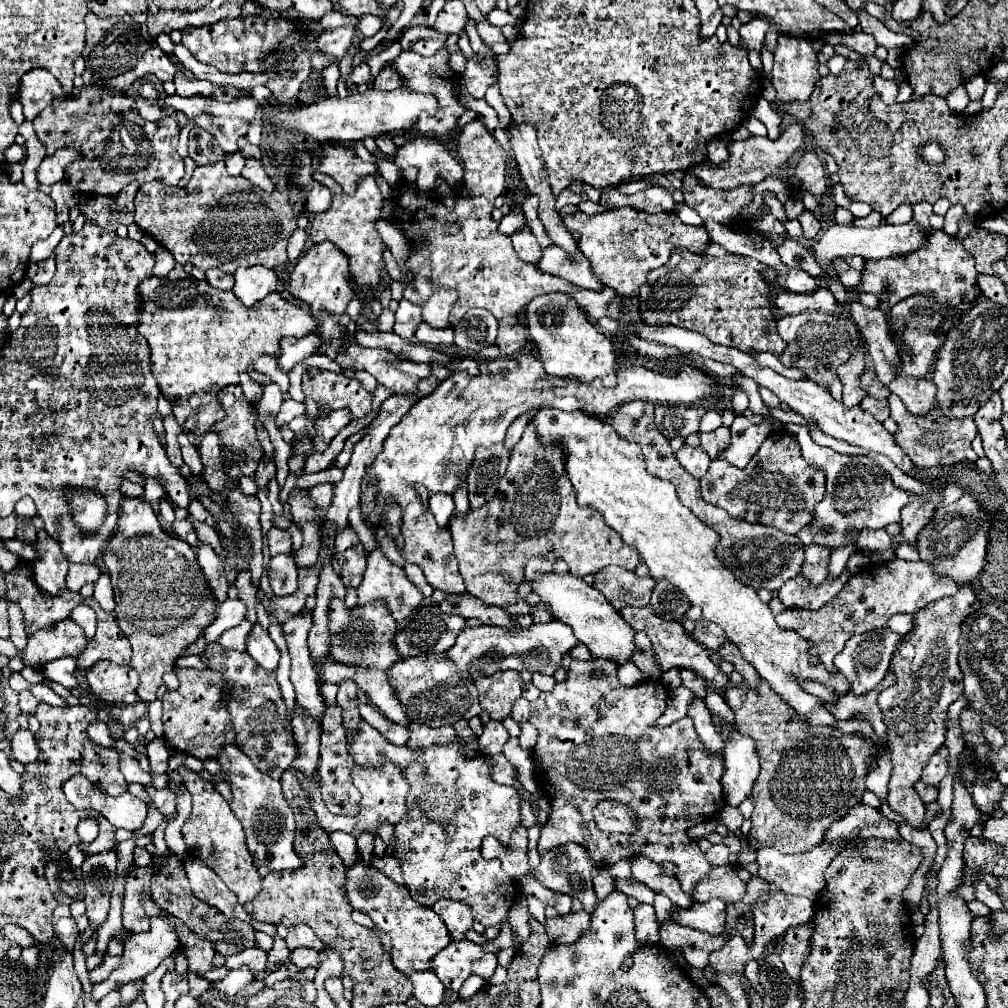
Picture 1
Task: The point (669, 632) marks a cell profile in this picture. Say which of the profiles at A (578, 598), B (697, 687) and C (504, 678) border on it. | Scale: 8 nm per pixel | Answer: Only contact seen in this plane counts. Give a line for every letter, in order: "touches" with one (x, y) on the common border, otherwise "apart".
A: touches (627, 622)
B: touches (696, 674)
C: apart

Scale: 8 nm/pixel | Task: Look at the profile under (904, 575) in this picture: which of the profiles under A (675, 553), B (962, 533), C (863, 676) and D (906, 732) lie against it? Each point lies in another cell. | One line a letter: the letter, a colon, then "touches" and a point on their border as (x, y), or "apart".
A: touches (795, 631)
B: touches (937, 574)
C: touches (850, 638)
D: touches (936, 600)

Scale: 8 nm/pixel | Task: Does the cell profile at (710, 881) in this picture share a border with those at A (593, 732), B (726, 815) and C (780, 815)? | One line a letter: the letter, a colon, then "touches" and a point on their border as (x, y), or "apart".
A: touches (700, 879)
B: apart
C: apart

